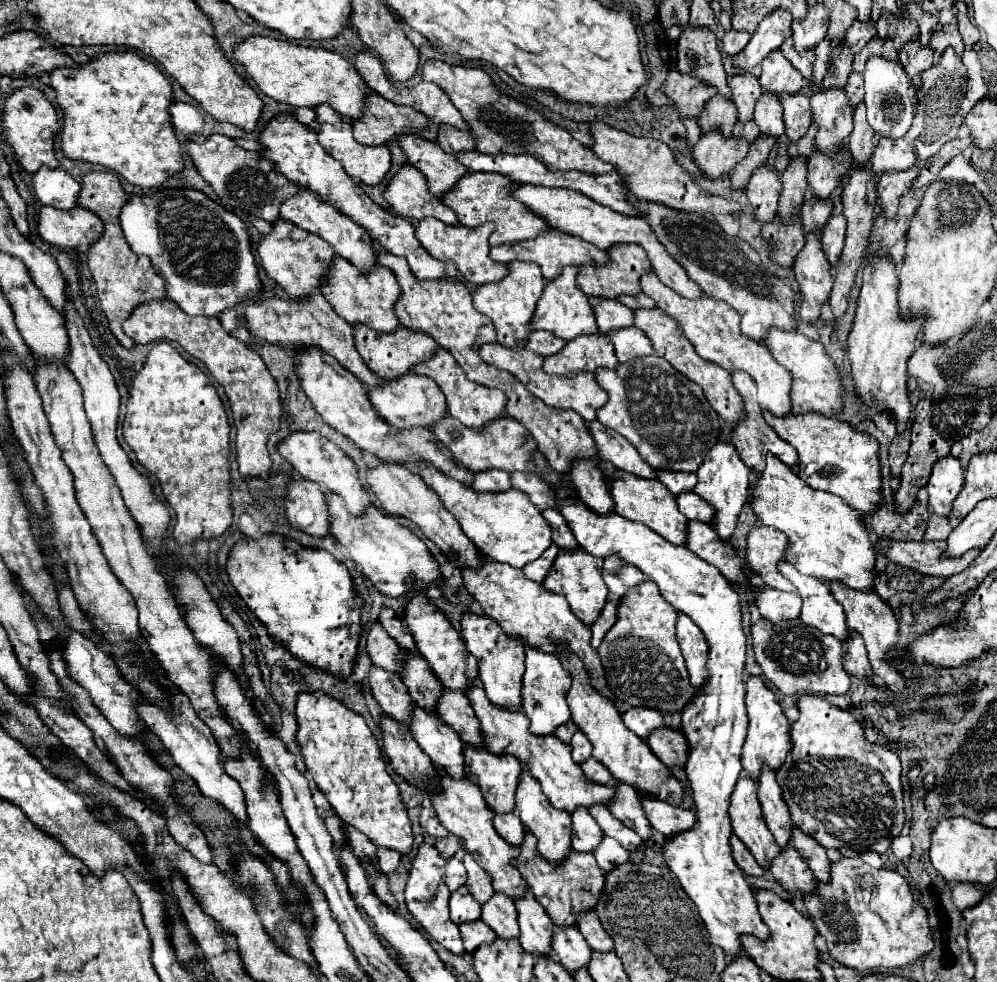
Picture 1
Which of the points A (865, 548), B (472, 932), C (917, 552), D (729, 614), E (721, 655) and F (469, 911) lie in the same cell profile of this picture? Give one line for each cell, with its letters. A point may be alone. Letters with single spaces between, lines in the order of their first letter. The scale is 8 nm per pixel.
A
B
C
D E
F

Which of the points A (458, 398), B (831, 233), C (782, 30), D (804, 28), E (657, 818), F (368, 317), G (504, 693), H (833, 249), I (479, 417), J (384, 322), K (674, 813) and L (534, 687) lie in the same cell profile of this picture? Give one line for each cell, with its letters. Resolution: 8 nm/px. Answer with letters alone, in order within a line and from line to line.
A I
B H
C
D
E K
F J
G
L

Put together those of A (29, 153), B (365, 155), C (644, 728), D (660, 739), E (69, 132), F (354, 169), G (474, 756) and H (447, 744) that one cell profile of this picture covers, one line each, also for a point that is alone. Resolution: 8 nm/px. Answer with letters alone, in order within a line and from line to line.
A
B F
C
D
E
G
H

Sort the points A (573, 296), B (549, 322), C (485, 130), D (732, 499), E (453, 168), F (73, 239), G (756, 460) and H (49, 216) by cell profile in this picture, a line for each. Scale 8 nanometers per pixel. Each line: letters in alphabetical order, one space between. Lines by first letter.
A B
C
D
E
F H
G

